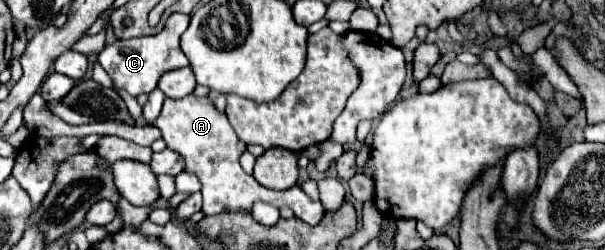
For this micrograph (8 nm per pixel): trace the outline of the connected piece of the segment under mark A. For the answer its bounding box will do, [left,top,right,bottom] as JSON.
[154,95,324,225]

